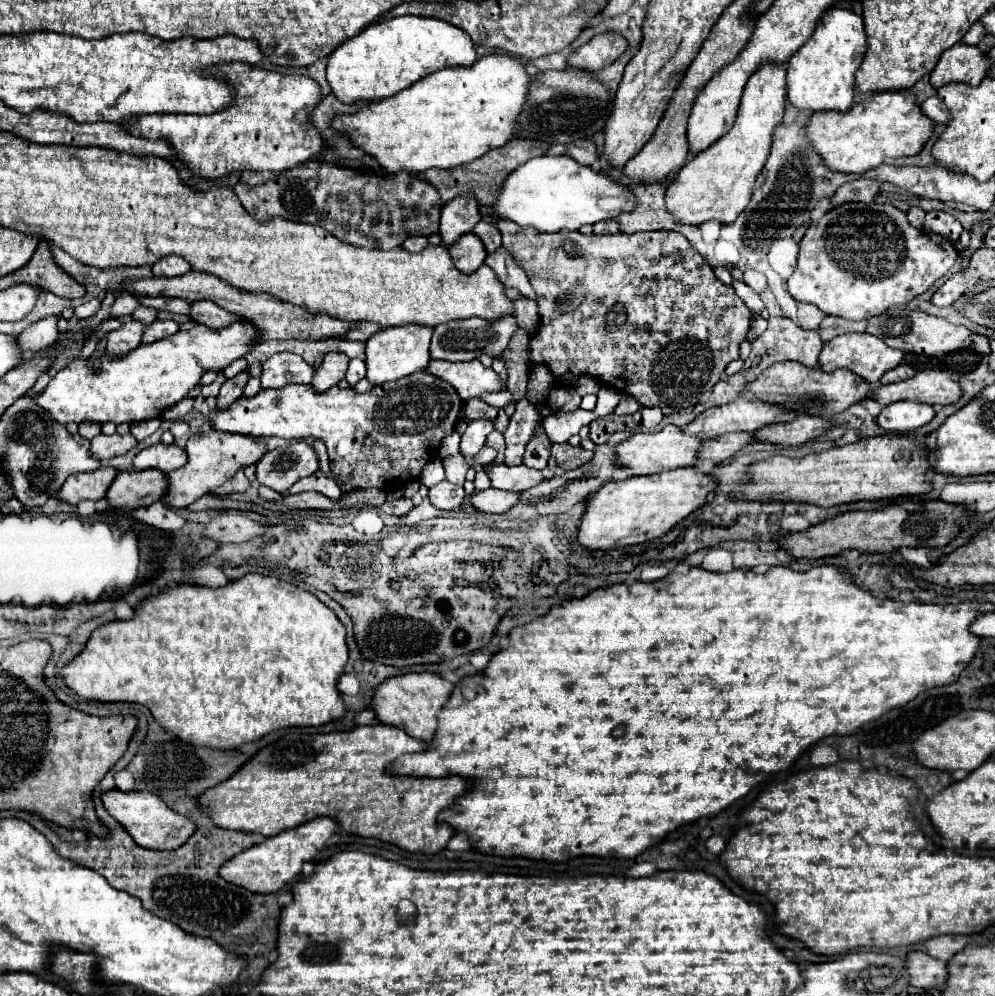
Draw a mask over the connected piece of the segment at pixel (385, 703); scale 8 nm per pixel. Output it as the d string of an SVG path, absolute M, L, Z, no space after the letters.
M406 673L398 677L388 677L374 689L370 709L380 723L398 725L410 737L422 743L430 743L436 731L436 713L448 701L452 689L454 685L436 673Z

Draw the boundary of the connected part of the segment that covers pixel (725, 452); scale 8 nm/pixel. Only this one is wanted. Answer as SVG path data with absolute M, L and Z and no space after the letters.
M726 433L714 439L706 439L706 443L702 443L702 451L698 451L698 461L710 459L712 463L724 463L732 459L740 447L750 445L752 441L754 437L750 433Z

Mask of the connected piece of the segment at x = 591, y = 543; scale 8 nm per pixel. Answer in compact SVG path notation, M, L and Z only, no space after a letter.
M682 467L650 477L630 477L624 481L602 485L588 499L588 509L582 517L578 541L588 549L614 549L644 543L666 535L674 525L702 507L708 493L716 491L716 477Z

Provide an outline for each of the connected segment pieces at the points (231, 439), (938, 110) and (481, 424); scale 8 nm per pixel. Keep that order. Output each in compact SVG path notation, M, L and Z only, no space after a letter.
M210 431L206 435L192 435L186 443L186 453L188 453L188 463L172 473L168 473L168 493L162 497L170 507L188 507L202 495L212 493L216 487L226 483L230 477L234 477L236 471L256 465L264 453L266 453L266 443L258 441L250 435L234 435L234 433L220 433L220 431Z
M928 97L926 103L922 103L922 111L936 123L950 123L950 111L946 111L946 105L938 97Z
M478 419L478 421L472 421L468 423L468 429L464 431L462 435L462 441L460 441L460 453L464 457L474 457L482 447L484 447L484 441L488 437L488 433L492 433L492 423L486 421L486 419Z

